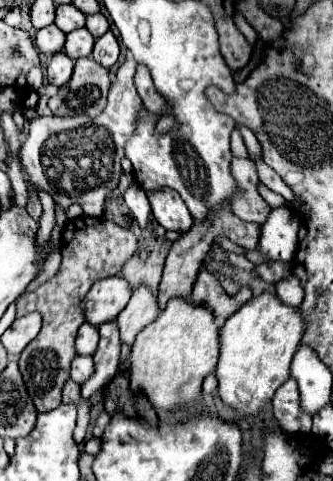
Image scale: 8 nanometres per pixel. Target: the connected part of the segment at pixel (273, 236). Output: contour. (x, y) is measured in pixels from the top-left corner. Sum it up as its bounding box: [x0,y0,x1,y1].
[258,207,300,261]

